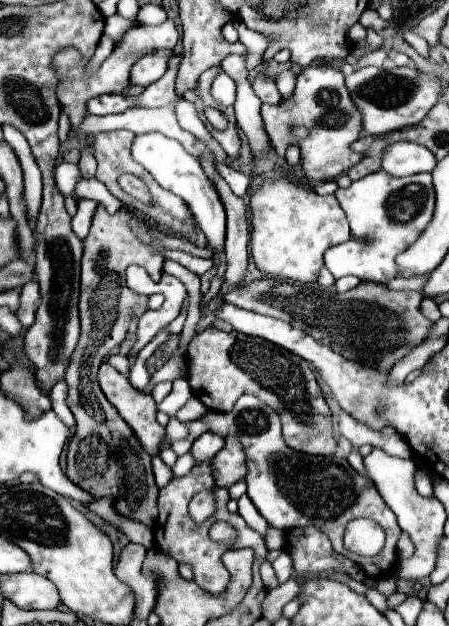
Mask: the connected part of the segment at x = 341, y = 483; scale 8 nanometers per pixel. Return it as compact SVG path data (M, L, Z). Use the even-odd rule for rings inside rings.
M251 393L241 395L231 413L209 411L205 415L205 421L211 425L213 433L221 437L237 435L241 439L247 453L247 465L249 465L249 473L245 477L247 495L271 527L295 529L295 527L313 525L331 539L333 549L337 553L347 555L359 567L375 567L375 571L365 571L371 579L383 579L393 573L389 569L395 565L395 553L397 553L395 547L401 535L397 519L393 511L385 505L381 495L377 493L373 481L359 475L347 463L347 459L315 457L315 455L305 455L289 449L281 437L279 415ZM357 517L367 517L383 525L387 533L387 543L379 557L371 557L371 559L359 557L355 553L347 553L345 547L337 547L337 539L343 537L347 521Z

